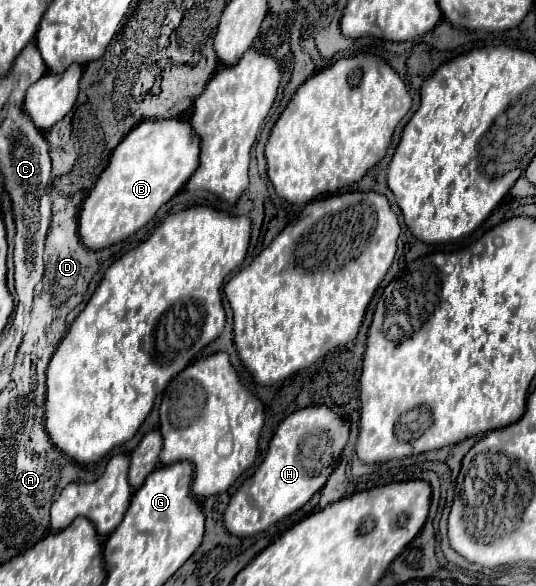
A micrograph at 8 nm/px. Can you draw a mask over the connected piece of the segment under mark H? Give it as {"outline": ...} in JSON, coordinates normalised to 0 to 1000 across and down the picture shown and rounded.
{"outline":[[[606,691],[569,695],[528,715],[476,811],[453,821],[420,869],[420,899],[446,916],[479,913],[562,869],[610,821],[651,749],[651,722]]]}

